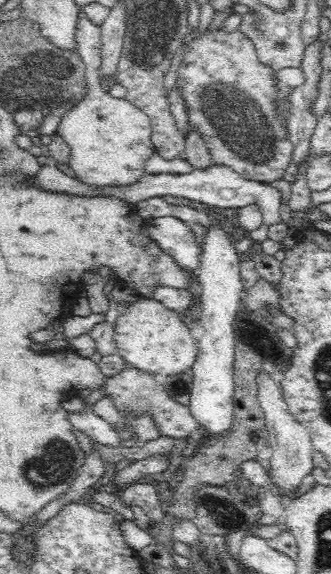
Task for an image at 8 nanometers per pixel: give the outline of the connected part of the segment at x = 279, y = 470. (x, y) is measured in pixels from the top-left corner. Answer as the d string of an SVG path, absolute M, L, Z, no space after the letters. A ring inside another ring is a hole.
M260 374L257 377L258 405L262 410L263 417L266 419L266 427L270 433L270 467L268 475L276 487L276 491L282 497L294 497L296 489L301 485L304 476L313 471L315 465L312 463L313 445L310 443L308 431L295 417L289 412L286 400L283 398L280 384L273 381L268 375Z

